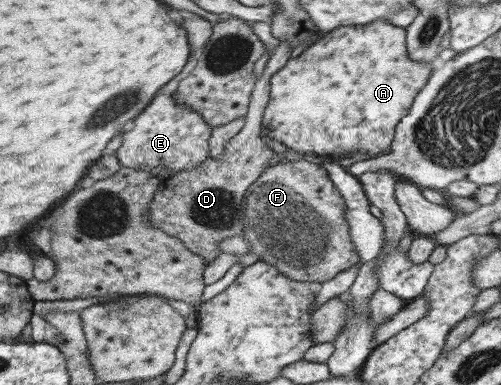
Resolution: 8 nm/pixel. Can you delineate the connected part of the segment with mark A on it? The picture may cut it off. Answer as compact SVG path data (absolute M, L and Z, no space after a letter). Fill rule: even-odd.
M378 18L378 20L368 22L368 24L352 24L352 26L341 26L332 29L328 33L323 34L313 44L307 46L298 56L288 59L280 70L277 70L270 76L268 82L269 100L264 108L260 126L266 129L264 135L277 140L290 151L296 151L297 153L314 152L314 154L318 154L332 161L342 158L342 156L345 156L349 152L361 152L369 155L367 158L376 157L377 153L391 146L394 127L408 113L412 99L414 99L419 90L424 86L425 80L430 76L431 69L435 64L430 62L424 64L424 62L410 60L406 56L405 50L405 29L390 24L388 20Z

